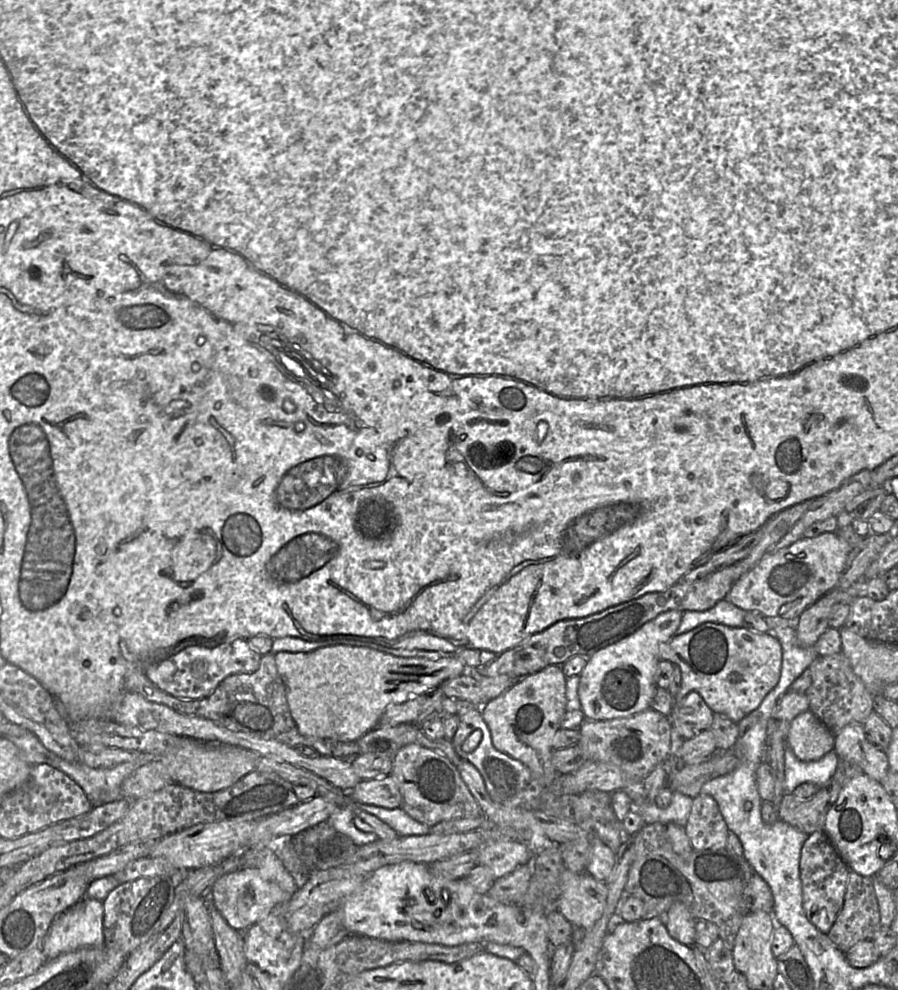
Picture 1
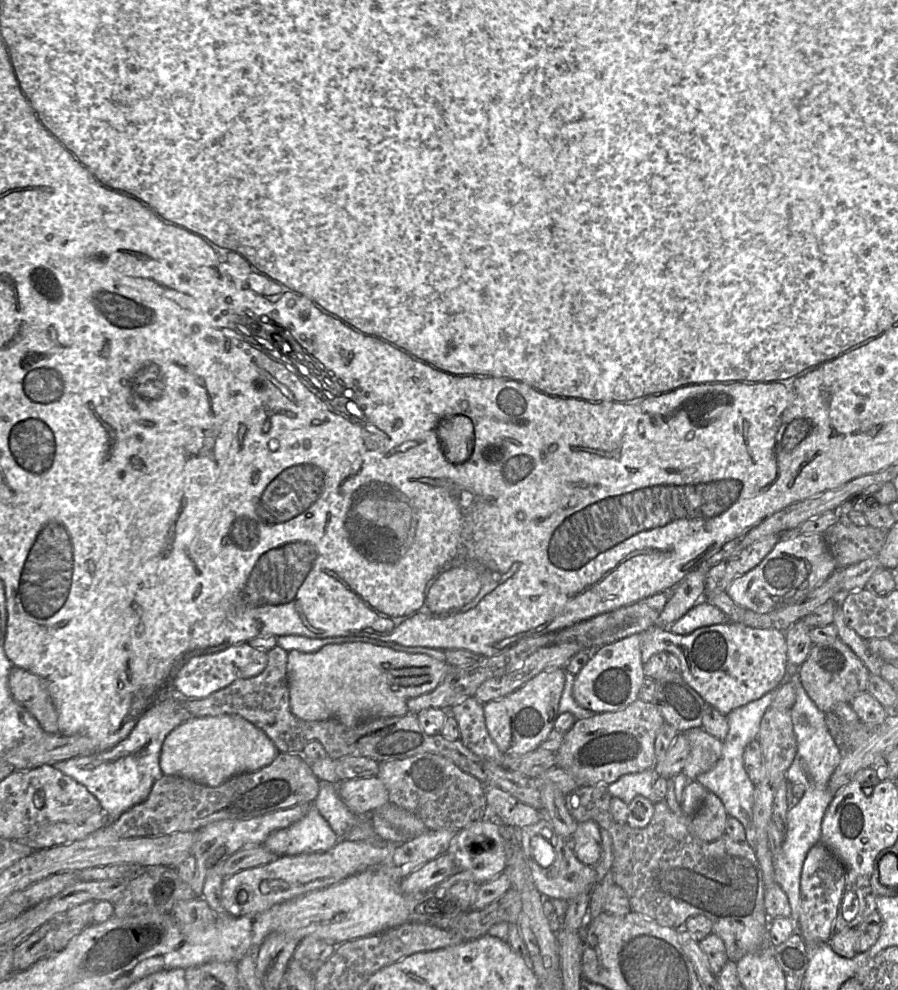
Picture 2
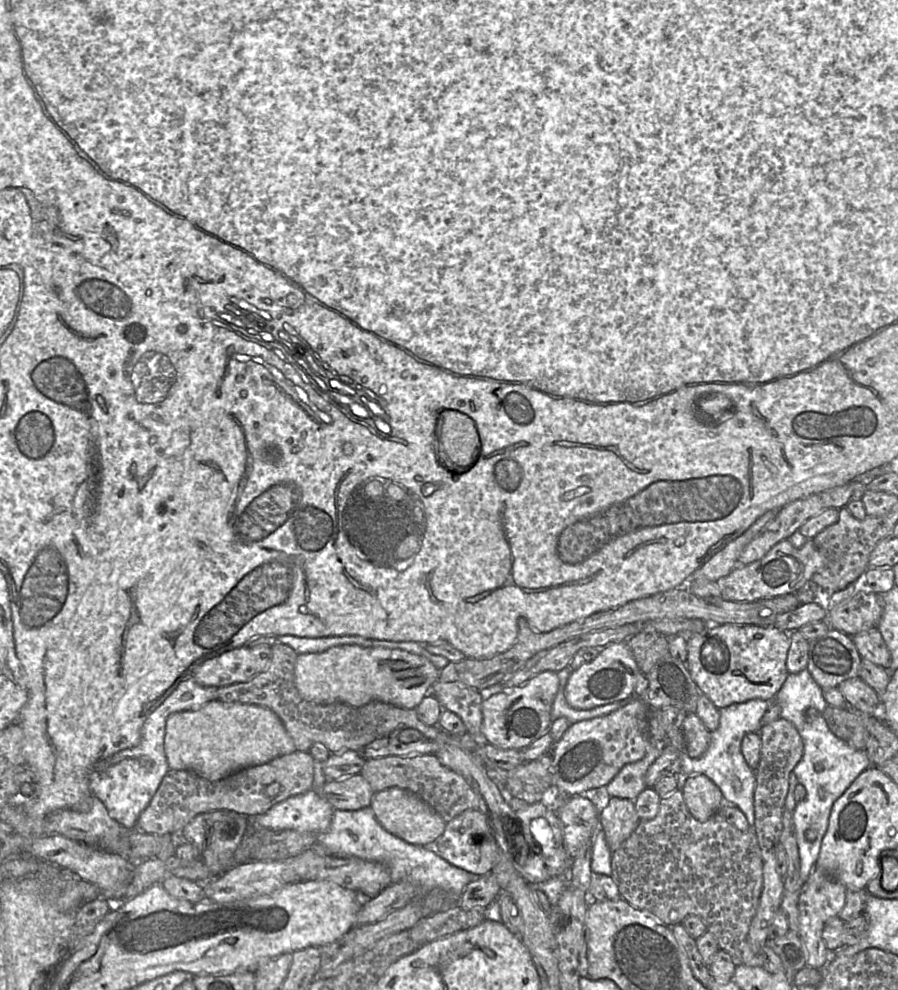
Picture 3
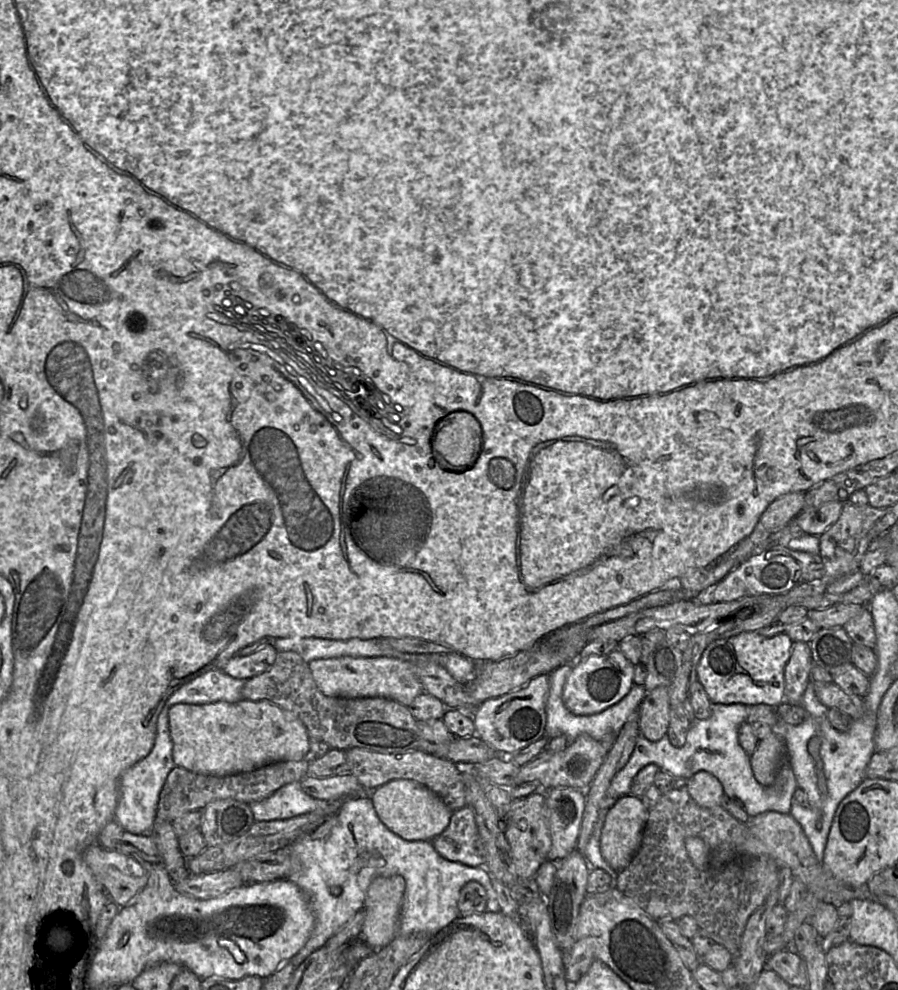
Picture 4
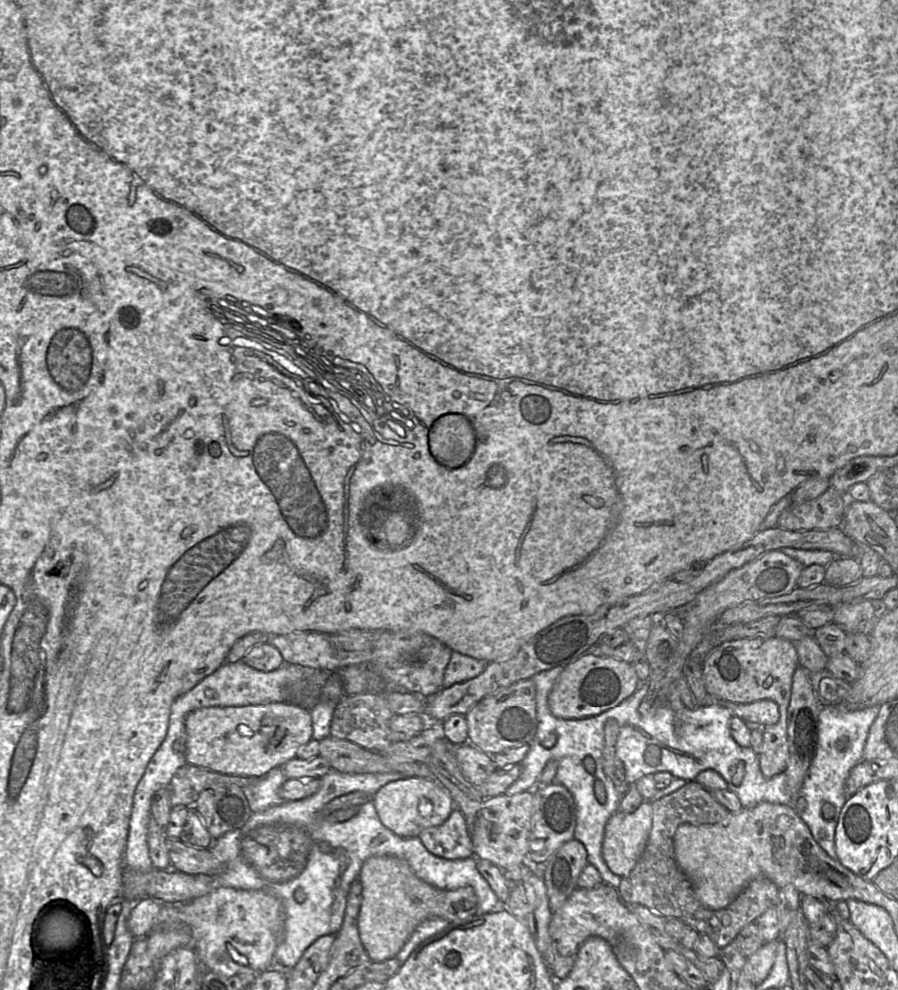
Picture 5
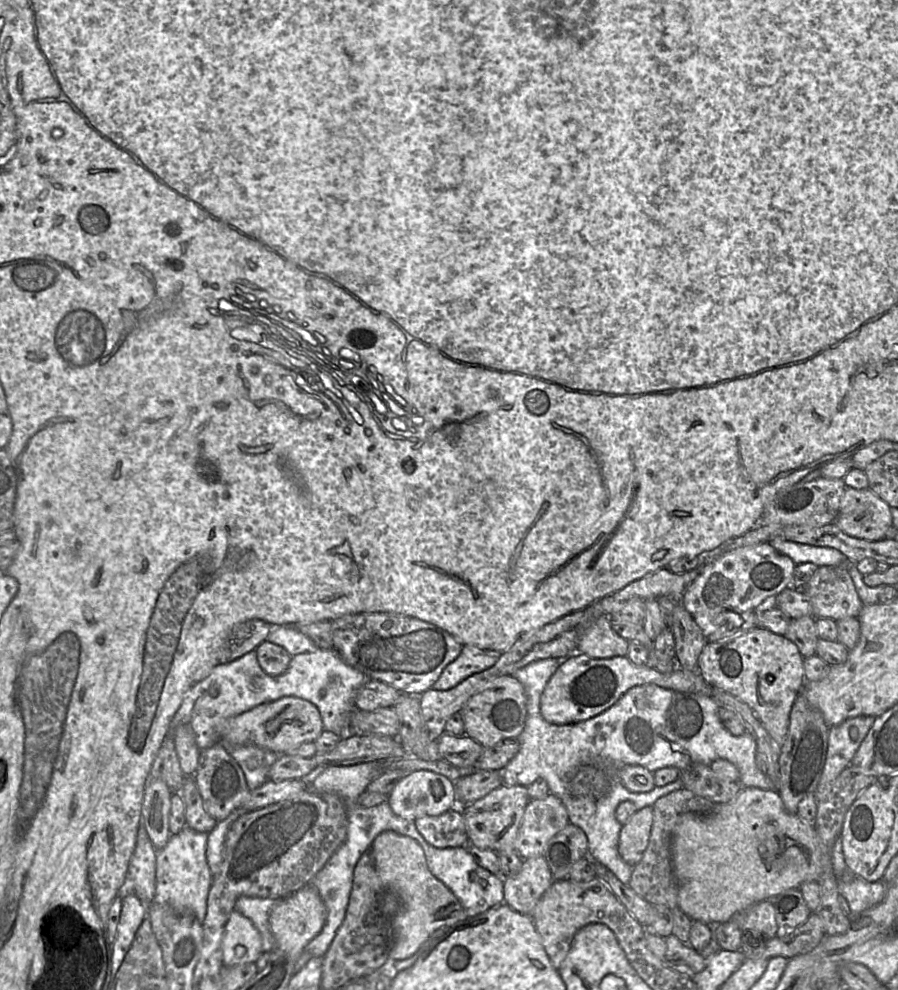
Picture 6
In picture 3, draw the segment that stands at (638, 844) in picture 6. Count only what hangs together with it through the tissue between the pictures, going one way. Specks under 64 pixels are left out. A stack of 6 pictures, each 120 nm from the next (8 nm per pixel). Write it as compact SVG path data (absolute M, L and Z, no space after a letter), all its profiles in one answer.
M611 797L599 813L599 826L604 830L606 843L615 851L639 824L634 801Z

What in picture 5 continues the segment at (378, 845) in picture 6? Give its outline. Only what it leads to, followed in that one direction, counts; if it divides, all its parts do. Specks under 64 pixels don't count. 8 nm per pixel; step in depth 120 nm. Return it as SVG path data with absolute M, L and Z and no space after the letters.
M394 856L368 858L359 879L362 902L358 929L361 942L374 962L396 957L415 929L428 919L443 918L452 924L478 915L478 896L471 886L456 890L438 889L418 878L405 860Z

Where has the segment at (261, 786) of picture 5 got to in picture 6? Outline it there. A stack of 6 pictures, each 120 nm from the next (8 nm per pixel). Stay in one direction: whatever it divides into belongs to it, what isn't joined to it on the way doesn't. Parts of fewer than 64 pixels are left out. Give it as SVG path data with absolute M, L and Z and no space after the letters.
M252 744L234 748L231 755L243 770L249 790L254 790L269 780L269 770L280 756Z

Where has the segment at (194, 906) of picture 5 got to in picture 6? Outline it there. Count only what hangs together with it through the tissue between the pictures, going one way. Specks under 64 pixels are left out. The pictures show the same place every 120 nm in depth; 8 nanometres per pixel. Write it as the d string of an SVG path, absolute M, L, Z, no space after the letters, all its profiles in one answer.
M236 909L226 923L221 949L223 966L256 963L264 952L259 931L250 919Z

